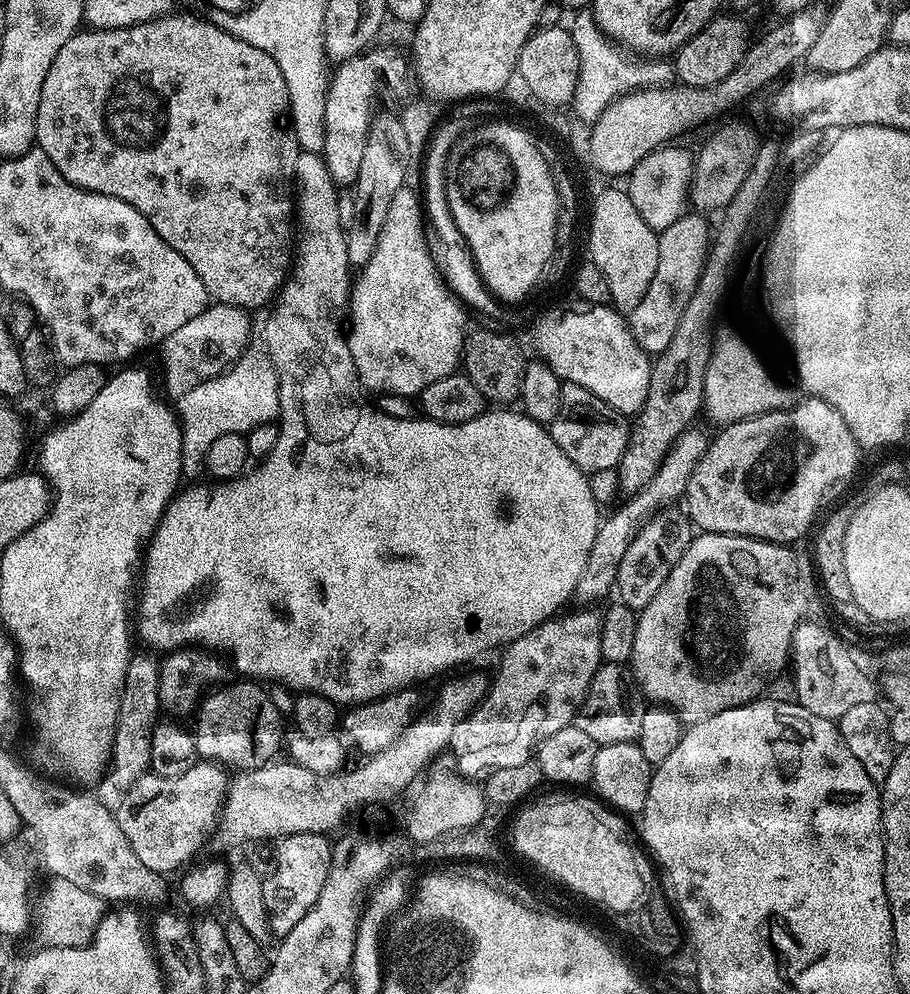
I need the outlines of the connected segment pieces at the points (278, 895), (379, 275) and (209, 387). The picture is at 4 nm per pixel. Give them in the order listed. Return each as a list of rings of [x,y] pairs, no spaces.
[[[294,834],[283,837],[275,845],[276,869],[269,876],[263,877],[266,910],[272,923],[272,931],[277,937],[284,937],[306,918],[310,906],[318,902],[318,894],[322,894],[322,886],[326,886],[326,878],[332,865],[333,841],[327,835]]]
[[[405,186],[398,190],[398,194],[394,194],[394,202],[390,202],[390,211],[386,214],[386,222],[382,222],[382,234],[378,234],[378,246],[374,250],[374,254],[370,258],[370,262],[363,267],[362,280],[358,284],[358,288],[353,289],[352,299],[350,302],[350,327],[347,329],[348,345],[350,346],[350,354],[354,358],[354,366],[356,374],[360,378],[361,385],[369,393],[398,394],[409,398],[419,397],[420,392],[426,390],[432,382],[438,379],[446,378],[448,375],[455,373],[462,364],[462,353],[464,351],[464,341],[466,339],[466,327],[464,328],[464,312],[465,305],[461,304],[455,296],[452,295],[451,288],[445,284],[440,272],[436,269],[435,262],[429,252],[429,237],[426,235],[426,215],[425,209],[422,207],[421,197],[416,197],[416,192],[411,186]]]
[[[245,352],[227,372],[194,386],[194,390],[179,397],[185,473],[190,474],[203,465],[206,450],[210,450],[214,438],[235,432],[246,434],[258,426],[273,423],[279,417],[280,378],[267,355],[255,356],[254,352]]]

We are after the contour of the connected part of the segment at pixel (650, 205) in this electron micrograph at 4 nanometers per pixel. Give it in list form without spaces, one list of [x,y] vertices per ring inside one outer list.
[[[674,146],[657,148],[649,156],[642,158],[642,162],[638,162],[638,166],[634,166],[626,176],[626,191],[630,200],[641,215],[642,221],[657,234],[684,218],[684,207],[687,209],[690,204],[694,156],[691,151],[688,153],[672,147]]]

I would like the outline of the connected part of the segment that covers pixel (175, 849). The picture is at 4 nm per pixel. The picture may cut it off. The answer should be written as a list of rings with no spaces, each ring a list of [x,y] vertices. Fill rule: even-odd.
[[[201,759],[190,766],[184,774],[173,777],[160,777],[155,774],[139,776],[123,793],[120,805],[115,805],[114,811],[118,826],[122,826],[122,834],[126,834],[126,842],[138,854],[138,859],[150,870],[161,874],[169,874],[175,868],[183,869],[191,856],[199,854],[211,841],[212,835],[217,830],[224,803],[228,799],[230,785],[229,769],[225,765],[211,760]]]

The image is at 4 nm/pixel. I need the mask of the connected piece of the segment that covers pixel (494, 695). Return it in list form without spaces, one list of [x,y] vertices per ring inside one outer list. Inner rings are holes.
[[[580,606],[577,612],[565,611],[551,620],[543,620],[534,630],[522,634],[513,644],[503,649],[504,657],[496,668],[496,677],[491,677],[488,692],[472,709],[468,719],[454,726],[450,753],[456,759],[456,768],[461,777],[480,778],[502,766],[522,766],[533,759],[540,744],[550,734],[573,723],[581,704],[588,697],[588,687],[602,663],[602,616],[592,606]]]

